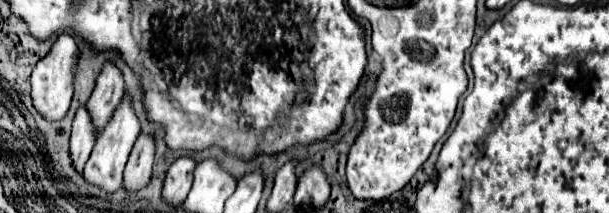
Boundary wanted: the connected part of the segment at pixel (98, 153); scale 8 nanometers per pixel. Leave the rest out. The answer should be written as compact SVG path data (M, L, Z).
M123 98L119 108L115 110L115 116L111 118L111 124L107 124L105 132L97 138L97 142L93 146L93 152L91 152L87 166L85 166L85 172L83 172L85 180L89 184L105 190L107 194L117 192L123 186L123 168L127 164L129 152L131 152L137 136L139 136L139 120L137 120L133 108L129 106L129 100Z

